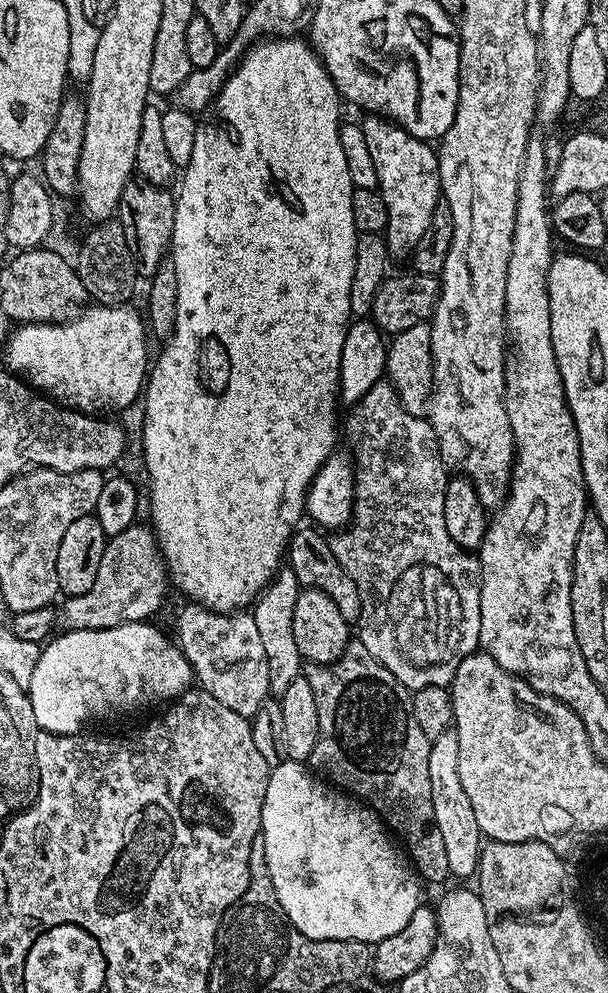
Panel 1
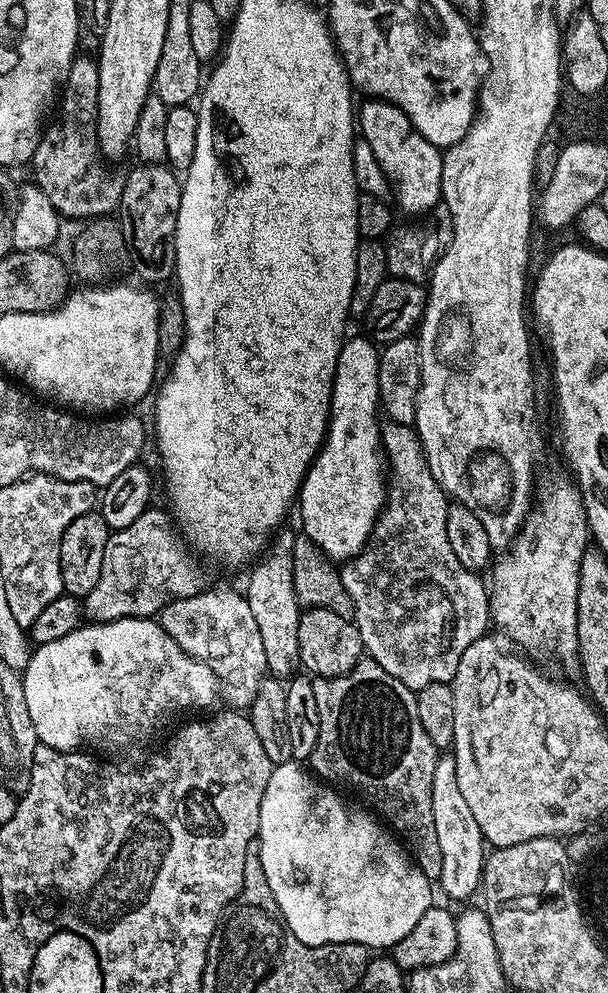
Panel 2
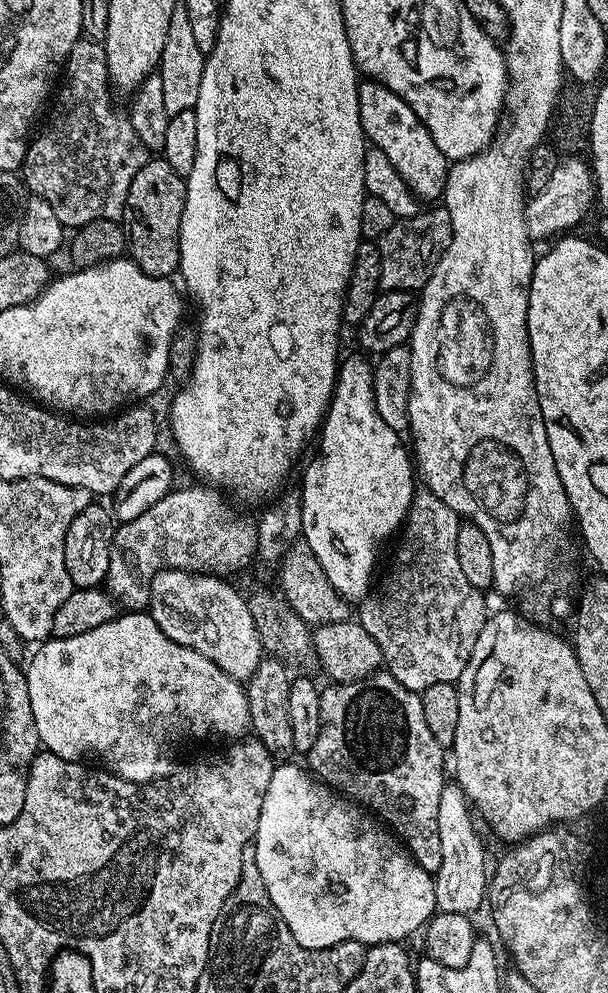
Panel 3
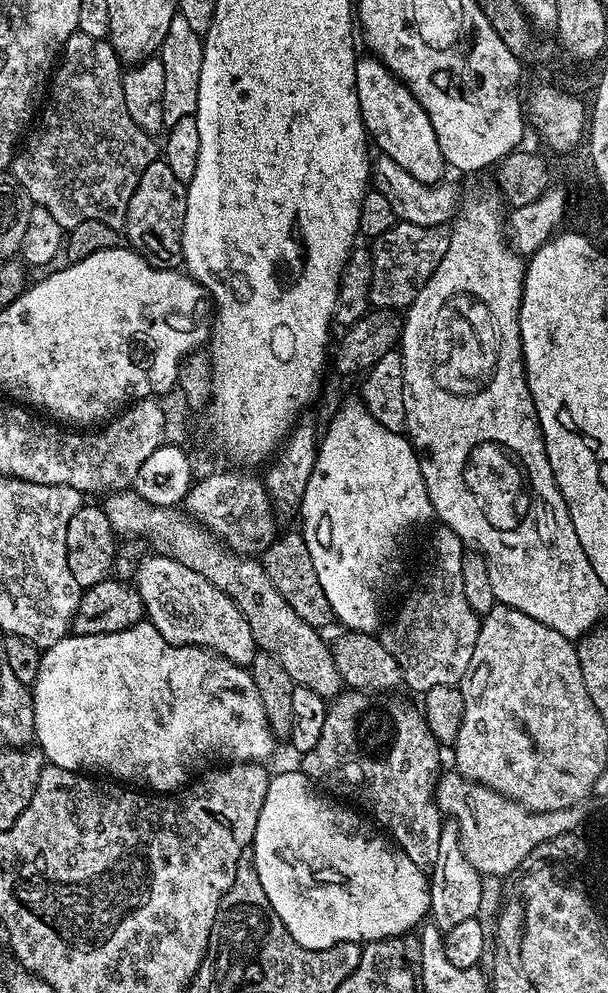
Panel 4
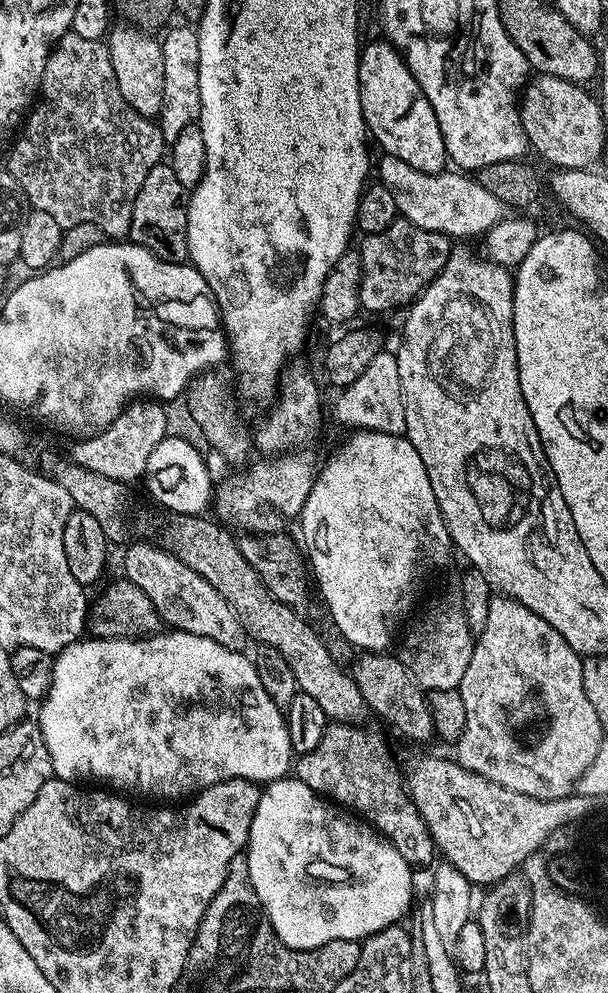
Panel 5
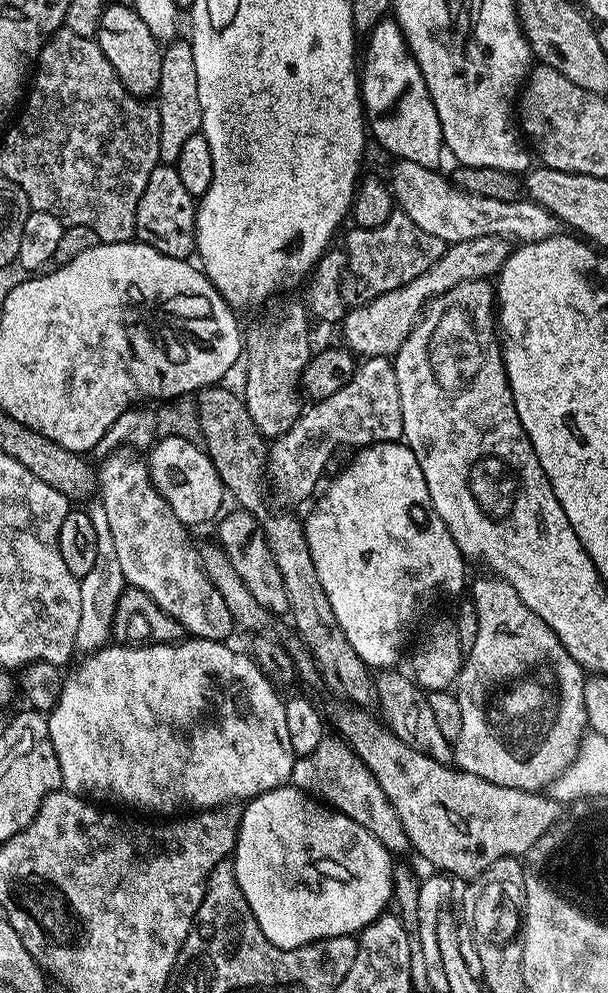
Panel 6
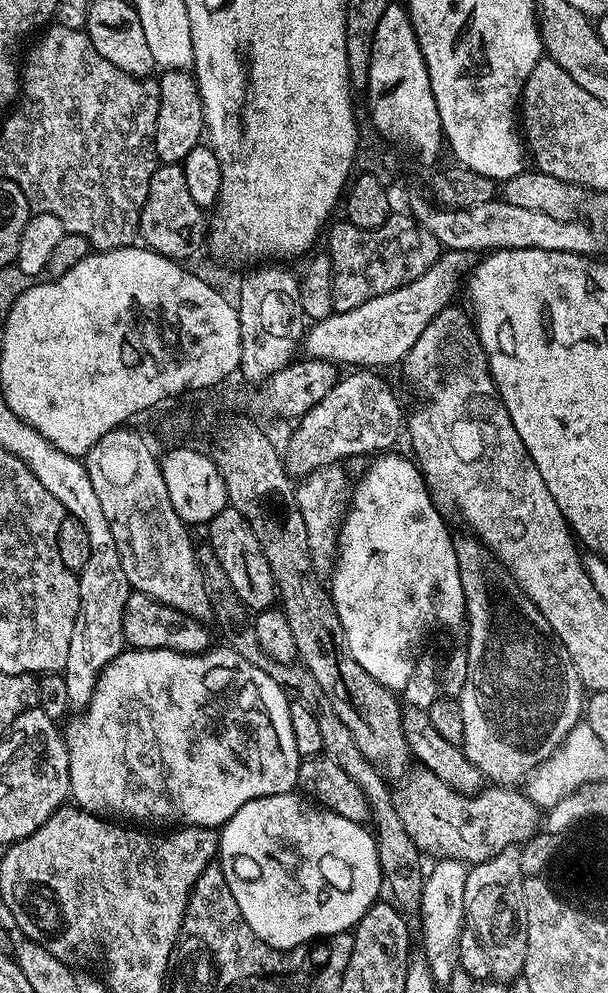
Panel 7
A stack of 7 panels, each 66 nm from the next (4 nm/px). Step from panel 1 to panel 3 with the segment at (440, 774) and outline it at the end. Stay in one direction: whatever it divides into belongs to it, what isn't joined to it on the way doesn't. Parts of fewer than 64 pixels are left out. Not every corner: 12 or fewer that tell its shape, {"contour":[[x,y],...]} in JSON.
{"contour":[[460,785],[438,798],[436,907],[476,914],[489,865]]}

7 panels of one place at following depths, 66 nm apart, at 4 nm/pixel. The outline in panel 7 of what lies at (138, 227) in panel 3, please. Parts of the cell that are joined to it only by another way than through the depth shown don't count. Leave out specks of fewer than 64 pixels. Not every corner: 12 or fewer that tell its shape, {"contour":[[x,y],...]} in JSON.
{"contour":[[160,164],[140,215],[143,247],[188,262],[210,224],[184,165]]}

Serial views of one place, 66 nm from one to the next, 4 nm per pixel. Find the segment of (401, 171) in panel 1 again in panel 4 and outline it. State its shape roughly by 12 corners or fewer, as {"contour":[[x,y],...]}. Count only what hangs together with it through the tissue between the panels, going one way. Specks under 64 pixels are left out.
{"contour":[[371,54],[357,59],[371,143],[418,182],[445,179],[438,134],[412,91]]}

